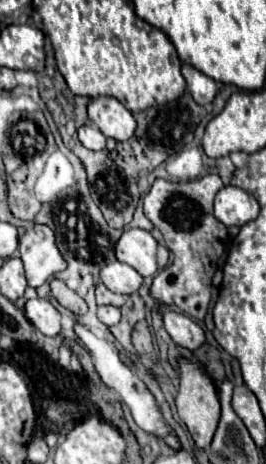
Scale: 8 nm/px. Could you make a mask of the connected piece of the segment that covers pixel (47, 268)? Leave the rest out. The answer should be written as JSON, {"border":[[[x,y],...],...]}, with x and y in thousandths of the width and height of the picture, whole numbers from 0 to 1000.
{"border":[[[124,485],[71,515],[71,554],[94,575],[109,619],[154,619],[214,584],[244,580],[244,563],[207,532],[207,506],[177,485]]]}

